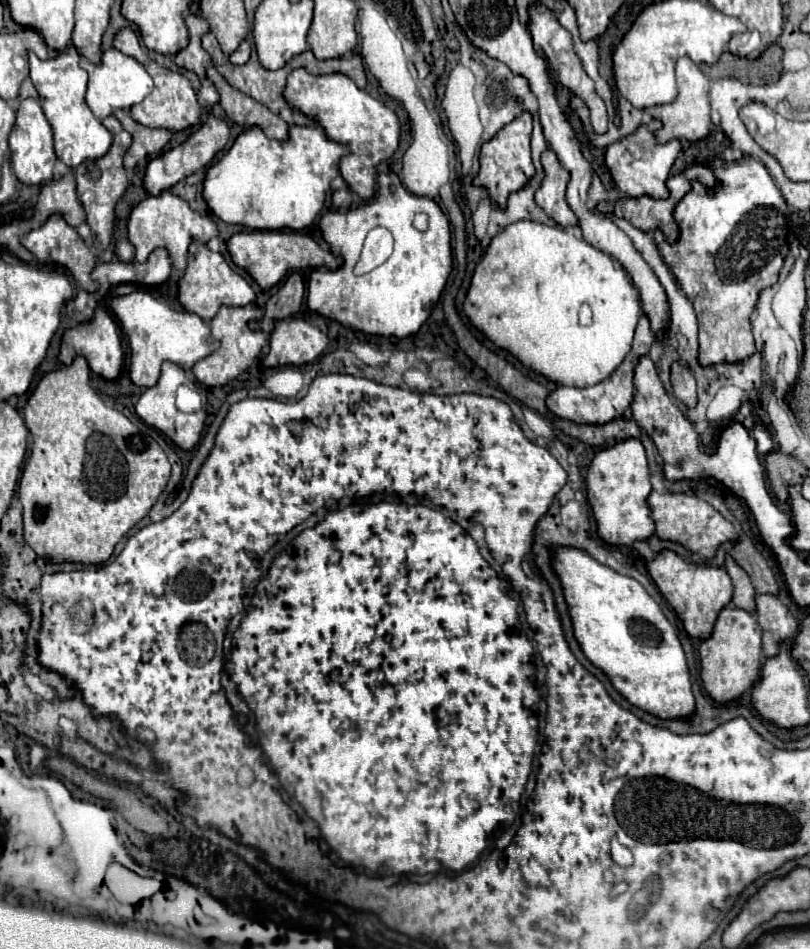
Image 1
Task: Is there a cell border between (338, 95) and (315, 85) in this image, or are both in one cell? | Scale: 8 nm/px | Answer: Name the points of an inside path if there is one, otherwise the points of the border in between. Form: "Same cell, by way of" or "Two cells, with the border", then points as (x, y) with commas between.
Same cell, by way of (318, 100)

